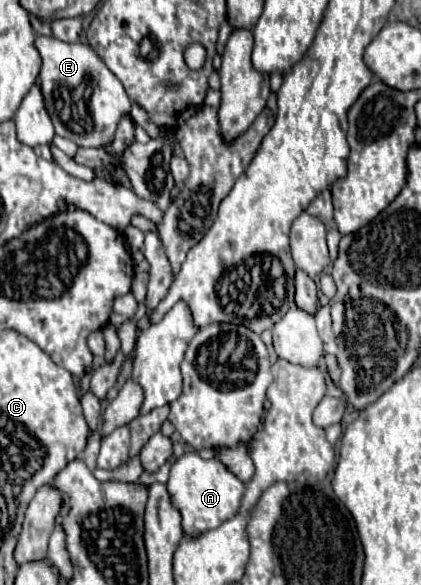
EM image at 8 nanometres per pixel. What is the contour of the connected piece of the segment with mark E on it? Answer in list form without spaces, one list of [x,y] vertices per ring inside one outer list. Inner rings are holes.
[[[37,37],[35,47],[41,53],[41,91],[45,107],[55,125],[55,133],[75,141],[79,147],[105,147],[115,139],[117,125],[131,111],[131,101],[121,81],[83,43],[63,43],[55,37]]]

